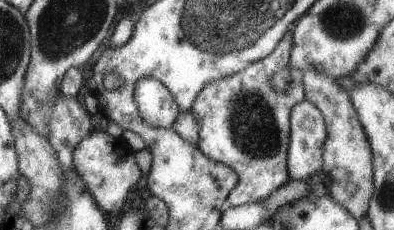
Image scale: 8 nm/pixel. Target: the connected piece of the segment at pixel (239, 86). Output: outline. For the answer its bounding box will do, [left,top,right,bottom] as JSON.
[190,23,306,209]

